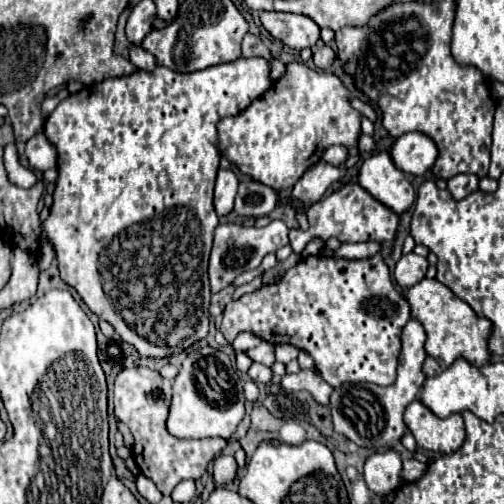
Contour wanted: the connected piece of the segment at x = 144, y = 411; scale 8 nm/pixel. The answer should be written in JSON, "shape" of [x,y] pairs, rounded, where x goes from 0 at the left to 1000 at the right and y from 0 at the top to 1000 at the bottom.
{"shape":[[[292,728],[244,732],[228,752],[228,827],[244,835],[264,867],[268,883],[260,903],[276,935],[300,950],[323,982],[339,982],[363,950],[395,954],[411,935],[415,915],[450,887],[450,871],[347,871],[335,863],[327,835],[339,800],[339,756],[323,752],[312,736]]]}

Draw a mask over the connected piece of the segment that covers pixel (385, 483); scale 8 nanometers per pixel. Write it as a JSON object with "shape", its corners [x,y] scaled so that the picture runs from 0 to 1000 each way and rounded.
{"shape":[[[772,891],[764,899],[744,899],[724,915],[724,958],[732,974],[748,982],[768,982],[792,966],[796,907],[788,895]]]}

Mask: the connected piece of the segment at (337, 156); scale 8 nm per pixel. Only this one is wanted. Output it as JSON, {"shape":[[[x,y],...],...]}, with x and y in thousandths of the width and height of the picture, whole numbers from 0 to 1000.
{"shape":[[[657,288],[657,292],[641,304],[641,315],[645,315],[649,323],[665,327],[665,331],[673,331],[677,323],[685,323],[688,312],[692,312],[692,304],[688,304],[688,296],[685,296],[681,288]]]}

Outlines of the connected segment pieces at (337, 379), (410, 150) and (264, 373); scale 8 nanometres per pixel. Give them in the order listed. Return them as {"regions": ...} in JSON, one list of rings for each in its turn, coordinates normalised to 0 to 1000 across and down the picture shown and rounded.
{"regions":[[[[756,502],[732,514],[669,514],[645,506],[621,506],[597,514],[577,530],[558,558],[526,565],[506,581],[482,585],[474,597],[462,597],[446,609],[438,661],[458,681],[478,657],[498,657],[538,681],[577,681],[589,692],[609,696],[633,744],[657,764],[677,768],[681,760],[744,760],[776,764],[788,744],[788,708],[796,696],[796,653],[815,629],[812,601],[776,562],[772,530],[760,518]]],[[[804,264],[780,284],[776,312],[800,343],[839,347],[863,327],[871,300],[855,272],[839,264]]],[[[502,720],[490,740],[494,740],[494,748],[498,748],[506,760],[534,760],[538,748],[542,748],[538,732],[526,728],[526,724],[518,724],[518,720]]]]}

